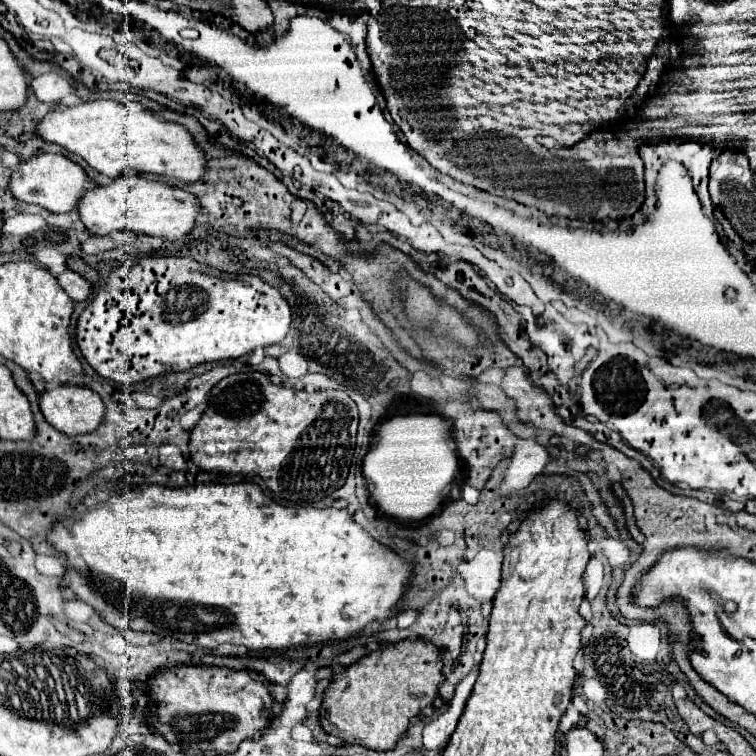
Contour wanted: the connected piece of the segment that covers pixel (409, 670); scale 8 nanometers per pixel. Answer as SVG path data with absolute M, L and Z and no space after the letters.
M403 640L389 648L381 646L377 652L349 666L345 674L333 678L323 696L321 726L345 744L391 750L409 730L411 718L433 708L433 700L443 682L443 660L431 642Z

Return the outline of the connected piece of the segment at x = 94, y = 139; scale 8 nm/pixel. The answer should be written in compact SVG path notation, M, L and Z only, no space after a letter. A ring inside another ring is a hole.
M95 100L71 108L59 106L39 122L37 132L47 142L79 154L91 168L107 178L119 178L133 168L139 176L191 184L199 182L199 178L203 178L203 170L207 170L207 156L195 138L191 138L191 132L175 122L155 118L155 114L139 102L121 104L113 100Z

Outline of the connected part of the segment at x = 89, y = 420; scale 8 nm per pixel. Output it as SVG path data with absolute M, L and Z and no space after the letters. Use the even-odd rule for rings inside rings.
M57 386L41 392L39 406L45 420L65 436L95 432L107 412L97 392L81 386Z

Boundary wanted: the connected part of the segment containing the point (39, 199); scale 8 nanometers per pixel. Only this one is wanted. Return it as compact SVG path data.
M39 154L27 162L21 162L19 168L13 170L9 180L9 188L17 200L37 204L55 214L77 212L75 206L79 206L79 198L83 196L87 186L89 186L87 172L79 164L65 158L63 154Z

